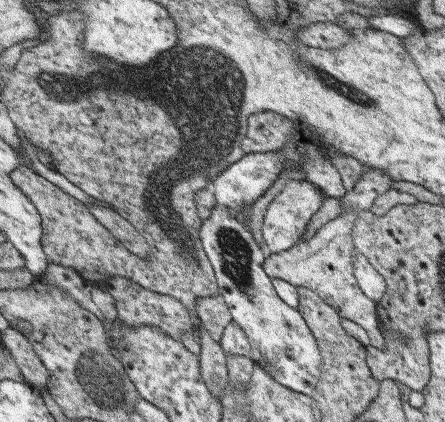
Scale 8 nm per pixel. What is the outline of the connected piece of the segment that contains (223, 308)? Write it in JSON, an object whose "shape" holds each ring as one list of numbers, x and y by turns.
{"shape":[[223,295,198,298,196,311,209,336,216,341,222,339,225,329,234,321,231,304]]}

